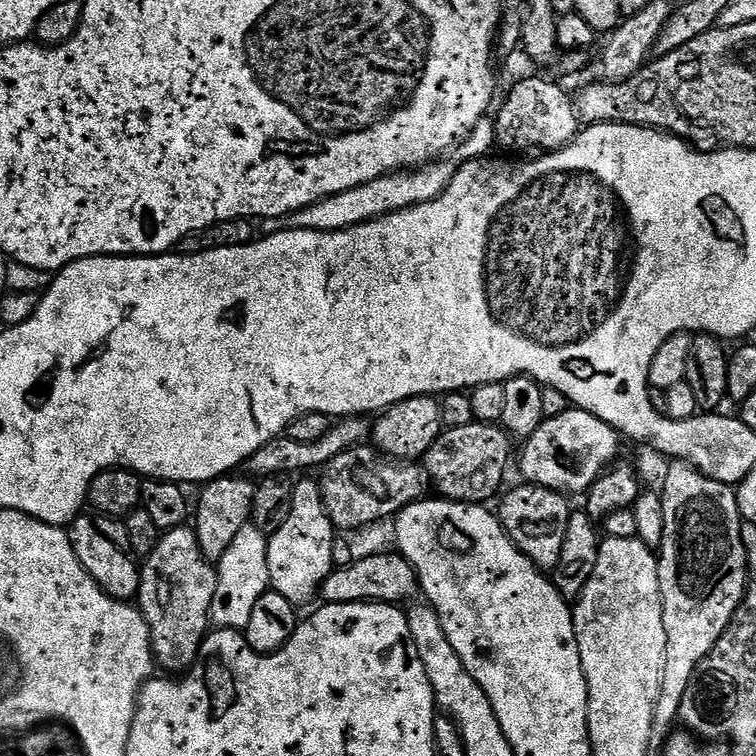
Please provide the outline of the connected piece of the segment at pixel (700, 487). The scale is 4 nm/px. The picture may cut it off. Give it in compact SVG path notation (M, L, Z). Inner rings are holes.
M669 463L664 476L662 497L665 508L665 529L658 549L658 578L662 594L662 618L666 626L666 654L662 666L662 682L658 690L658 702L654 706L654 722L650 734L649 753L660 754L677 727L682 710L682 698L686 698L686 686L694 678L696 668L710 650L722 638L726 626L734 618L738 606L748 590L748 551L742 546L742 517L735 491L729 485L702 474L693 464Z

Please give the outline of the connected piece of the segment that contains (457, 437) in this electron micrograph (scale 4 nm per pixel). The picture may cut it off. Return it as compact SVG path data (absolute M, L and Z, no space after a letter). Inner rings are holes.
M477 422L470 426L445 428L422 458L422 467L437 497L456 500L460 504L484 504L505 487L508 459L514 456L512 444L513 437L496 424Z

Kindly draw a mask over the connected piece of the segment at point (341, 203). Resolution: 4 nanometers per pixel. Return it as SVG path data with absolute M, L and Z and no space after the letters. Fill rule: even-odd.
M485 118L478 122L476 129L468 135L463 144L451 153L450 158L441 158L415 170L393 172L392 175L383 176L374 182L354 186L342 194L328 196L325 200L314 202L297 212L290 212L286 216L263 221L263 231L265 233L284 232L287 228L301 228L302 230L318 230L319 232L337 232L338 230L346 230L350 226L365 224L368 220L409 208L415 204L430 202L434 198L438 198L442 194L442 190L446 190L446 186L452 181L454 174L464 161L487 157L491 153L488 151L496 147L496 125L491 119Z

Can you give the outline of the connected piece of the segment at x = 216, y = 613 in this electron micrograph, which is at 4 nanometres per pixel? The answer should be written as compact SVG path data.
M248 523L238 530L238 538L226 550L226 554L218 561L216 573L216 589L214 590L214 602L212 603L212 624L216 628L235 628L243 630L246 622L250 622L250 613L258 598L269 591L268 563L268 537L256 529L256 525Z

